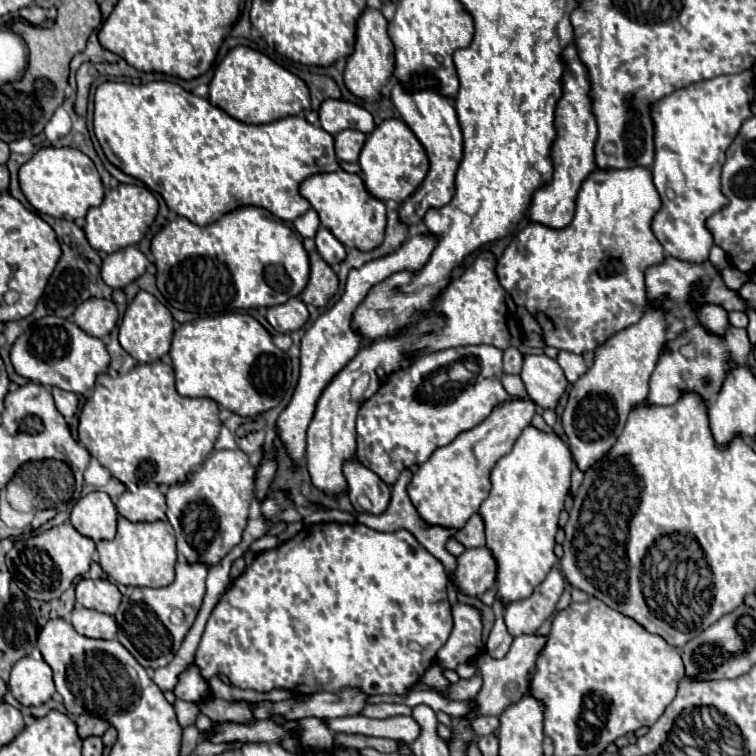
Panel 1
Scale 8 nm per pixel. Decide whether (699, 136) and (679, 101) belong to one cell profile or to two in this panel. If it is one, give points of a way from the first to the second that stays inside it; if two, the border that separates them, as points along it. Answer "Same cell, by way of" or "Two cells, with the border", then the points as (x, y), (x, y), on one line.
Same cell, by way of (693, 118)

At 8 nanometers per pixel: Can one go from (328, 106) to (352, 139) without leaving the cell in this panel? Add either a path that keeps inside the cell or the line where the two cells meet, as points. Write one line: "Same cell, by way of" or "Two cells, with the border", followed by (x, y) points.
Two cells, with the border (334, 137), (337, 134), (339, 134), (339, 132), (348, 129), (359, 130), (359, 132), (363, 132), (363, 134), (366, 135)

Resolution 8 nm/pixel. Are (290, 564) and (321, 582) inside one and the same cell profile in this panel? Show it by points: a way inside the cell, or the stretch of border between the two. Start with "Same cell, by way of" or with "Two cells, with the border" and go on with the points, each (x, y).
Same cell, by way of (306, 574)

